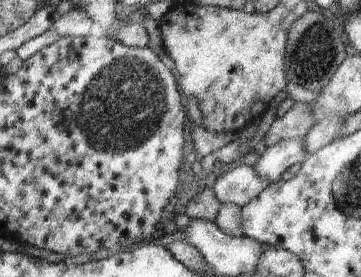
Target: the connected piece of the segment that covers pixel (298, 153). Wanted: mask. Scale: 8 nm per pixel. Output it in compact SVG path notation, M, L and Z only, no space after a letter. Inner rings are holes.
M280 140L277 144L264 149L253 166L253 170L269 184L281 181L281 176L294 164L307 160L305 140Z

